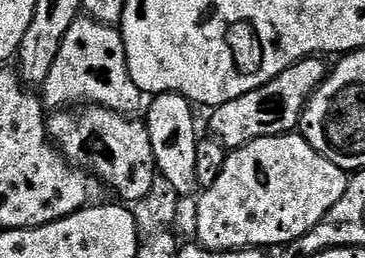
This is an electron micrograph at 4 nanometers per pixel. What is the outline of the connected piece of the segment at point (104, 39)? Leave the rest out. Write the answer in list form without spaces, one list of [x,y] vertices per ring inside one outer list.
[[[88,17],[77,18],[71,29],[67,29],[67,37],[63,37],[63,45],[59,45],[59,57],[55,57],[55,65],[51,65],[51,73],[47,73],[47,81],[40,87],[39,95],[49,109],[92,105],[133,113],[143,102],[141,90],[131,81],[127,69],[127,53],[120,30]]]

